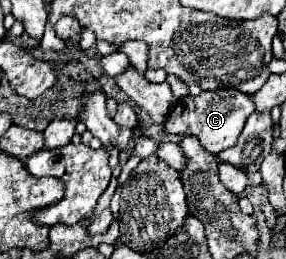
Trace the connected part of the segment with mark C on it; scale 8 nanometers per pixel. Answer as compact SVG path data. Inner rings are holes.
M218 88L218 90L204 90L200 96L186 96L174 104L170 118L166 120L164 128L168 134L186 134L196 136L200 144L210 154L220 154L222 150L236 144L246 118L256 110L252 98L234 88Z

